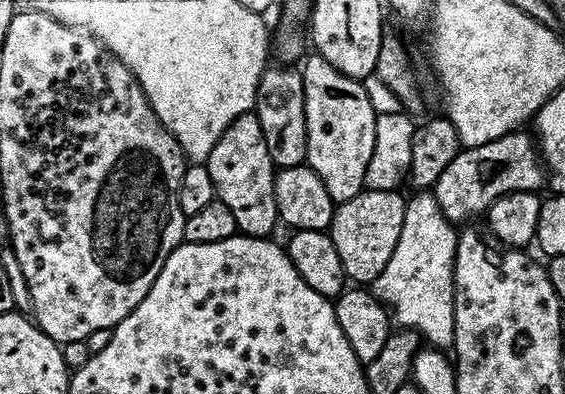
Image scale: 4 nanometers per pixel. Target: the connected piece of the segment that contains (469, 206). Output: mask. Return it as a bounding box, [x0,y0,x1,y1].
[433,131,544,222]

